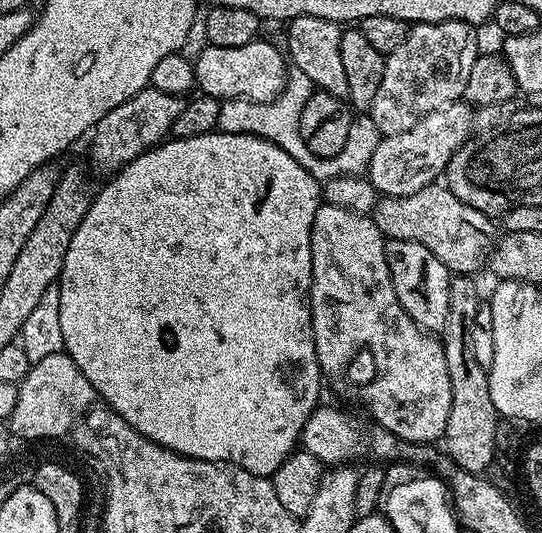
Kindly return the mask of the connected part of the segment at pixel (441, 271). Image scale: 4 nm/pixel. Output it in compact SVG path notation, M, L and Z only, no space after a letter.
M406 240L385 241L385 257L391 274L391 286L395 290L395 298L399 298L399 306L407 310L407 314L420 328L430 334L442 331L447 322L447 306L449 305L449 282L451 273L427 246L419 246L419 242Z

